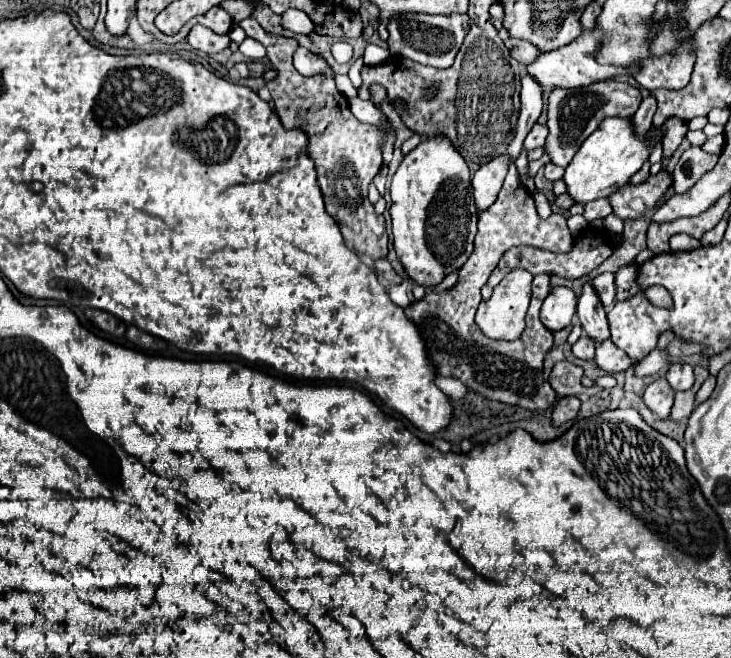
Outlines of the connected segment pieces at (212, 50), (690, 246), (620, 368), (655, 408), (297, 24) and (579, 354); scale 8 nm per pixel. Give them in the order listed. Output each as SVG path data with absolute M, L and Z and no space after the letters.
M196 24L188 34L188 44L194 50L200 50L200 52L212 56L212 54L218 54L230 46L230 36L228 34L220 36L216 32L212 32L210 28Z
M676 234L676 236L670 238L670 248L674 252L678 252L678 250L694 250L694 248L700 248L700 246L702 246L702 242L694 240L688 234Z
M606 340L604 344L596 346L596 364L606 372L606 374L616 374L624 372L632 366L632 360L628 358L626 352L616 348L612 340Z
M658 378L656 382L652 382L646 388L642 400L654 412L654 416L658 420L666 420L670 416L672 404L674 404L674 390L670 390L668 384L664 384L664 378Z
M288 10L282 14L282 28L292 30L296 34L310 34L312 32L312 22L308 20L308 14L300 10Z
M582 336L574 346L572 346L572 352L576 358L580 360L590 360L594 362L594 344L592 340L588 340L588 336Z

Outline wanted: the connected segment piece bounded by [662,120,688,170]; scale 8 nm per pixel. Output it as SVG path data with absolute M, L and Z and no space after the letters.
M670 120L670 122L664 126L664 130L666 130L666 134L664 134L664 138L662 138L662 150L664 150L664 154L662 154L662 170L668 166L672 154L676 152L676 148L678 148L680 142L682 142L682 138L686 136L688 124L682 122L682 120Z

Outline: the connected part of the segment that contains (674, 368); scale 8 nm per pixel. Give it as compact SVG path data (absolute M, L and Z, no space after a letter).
M672 364L666 372L666 378L674 390L690 390L694 384L694 372L690 364Z

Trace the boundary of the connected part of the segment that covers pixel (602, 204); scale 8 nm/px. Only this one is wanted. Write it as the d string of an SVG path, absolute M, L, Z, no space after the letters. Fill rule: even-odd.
M596 200L596 202L588 202L584 204L584 218L588 222L594 222L594 220L602 220L606 218L608 214L612 214L612 206L608 200Z

